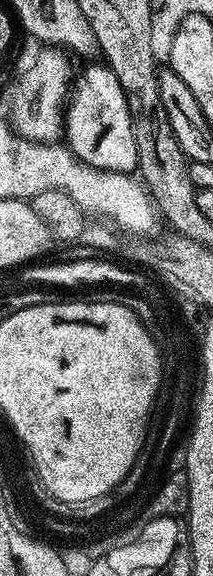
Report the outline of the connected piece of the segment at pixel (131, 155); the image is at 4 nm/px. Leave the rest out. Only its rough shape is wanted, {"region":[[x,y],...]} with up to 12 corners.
{"region":[[109,66],[72,82],[64,142],[101,170],[138,169],[124,88]]}

